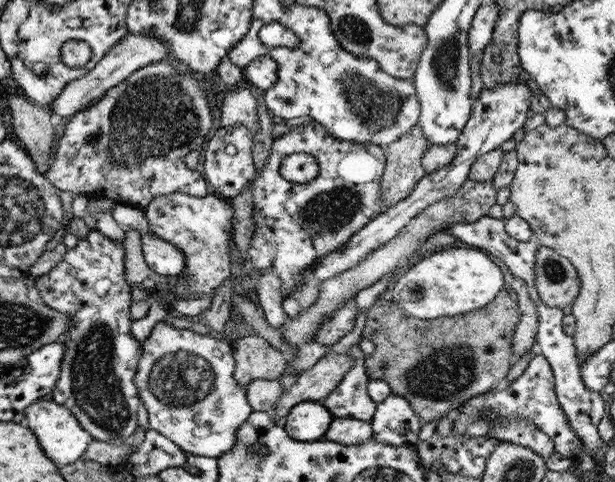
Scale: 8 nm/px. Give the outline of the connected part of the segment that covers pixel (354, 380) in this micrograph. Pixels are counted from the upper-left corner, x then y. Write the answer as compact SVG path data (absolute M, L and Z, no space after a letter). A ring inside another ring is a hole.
M359 343L350 347L349 357L353 360L353 367L321 403L332 417L359 420L371 425L377 403L367 393L370 380L365 367L366 356Z

